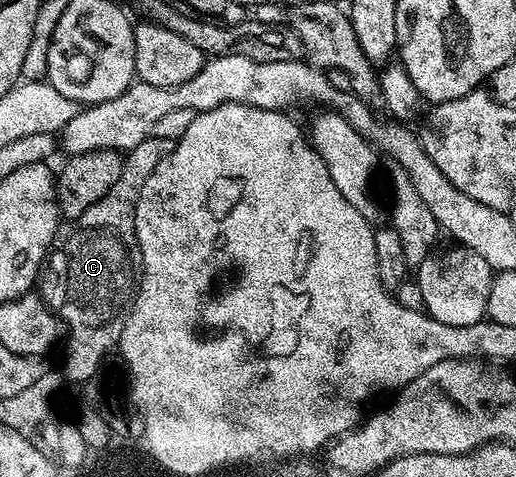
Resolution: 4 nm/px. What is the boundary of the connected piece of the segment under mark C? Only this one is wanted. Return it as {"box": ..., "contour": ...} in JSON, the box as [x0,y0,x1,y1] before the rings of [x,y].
{"box":[52,136,173,383],"contour":[[[150,136],[147,140],[143,140],[143,144],[128,151],[124,155],[123,172],[119,172],[119,180],[115,180],[111,192],[107,192],[103,200],[91,204],[91,208],[87,208],[83,216],[66,221],[52,247],[53,278],[61,285],[54,288],[53,294],[57,297],[58,304],[61,305],[59,318],[67,331],[67,338],[69,334],[69,351],[65,354],[63,374],[70,383],[92,383],[96,379],[101,363],[114,353],[115,347],[120,343],[123,324],[127,324],[127,316],[133,307],[133,300],[139,285],[135,204],[139,200],[139,192],[143,192],[143,184],[147,184],[147,176],[155,172],[155,164],[159,164],[159,160],[163,160],[173,151],[173,143],[171,140]]]}

